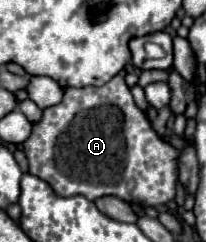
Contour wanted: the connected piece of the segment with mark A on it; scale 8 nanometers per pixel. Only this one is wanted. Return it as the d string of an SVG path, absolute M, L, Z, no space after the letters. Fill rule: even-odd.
M113 76L107 84L95 88L65 88L63 100L43 110L39 122L33 124L31 136L23 142L23 152L29 160L29 174L45 180L57 196L85 196L97 200L101 196L117 196L129 204L159 206L175 198L177 192L177 150L161 140L151 128L143 110L133 102L123 76Z

